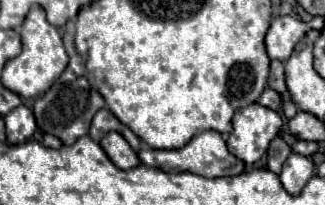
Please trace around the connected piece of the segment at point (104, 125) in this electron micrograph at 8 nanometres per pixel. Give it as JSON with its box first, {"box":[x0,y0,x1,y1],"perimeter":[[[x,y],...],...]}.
{"box":[90,107,138,141],"perimeter":[[[106,107],[104,109],[100,109],[98,113],[96,113],[96,117],[92,119],[92,127],[90,127],[90,137],[92,139],[96,139],[96,141],[100,141],[106,133],[110,133],[110,131],[116,131],[116,133],[120,133],[120,135],[124,135],[124,137],[128,137],[128,141],[138,141],[138,137],[124,125],[124,123],[120,123]]]}

